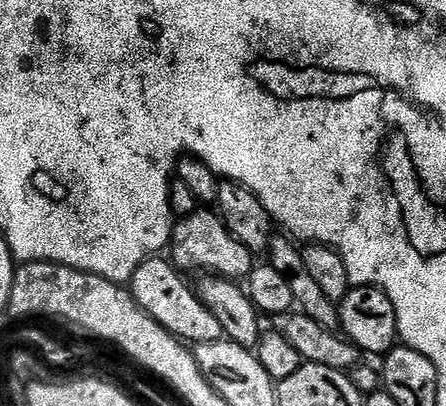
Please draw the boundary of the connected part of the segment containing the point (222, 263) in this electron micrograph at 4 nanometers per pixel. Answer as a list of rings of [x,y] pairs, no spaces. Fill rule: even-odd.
[[[203,206],[198,209],[200,212],[191,212],[183,216],[179,221],[174,221],[170,229],[171,243],[169,245],[169,259],[180,272],[190,274],[210,274],[219,276],[221,279],[234,282],[246,281],[252,268],[256,267],[257,258],[225,226],[218,211]],[[171,252],[171,253],[170,253]]]

